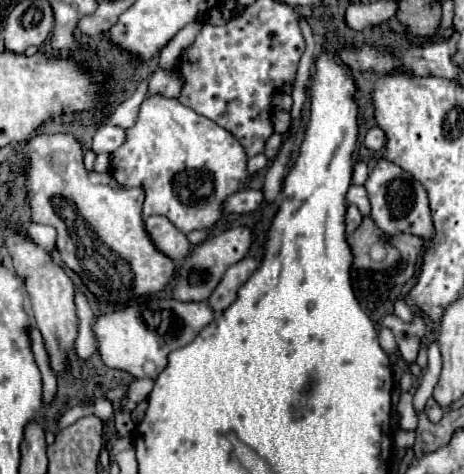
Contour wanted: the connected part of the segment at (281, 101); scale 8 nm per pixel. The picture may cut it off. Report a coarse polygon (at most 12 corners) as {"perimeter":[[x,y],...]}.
{"perimeter":[[274,93],[272,105],[274,109],[292,107],[290,93]]}

